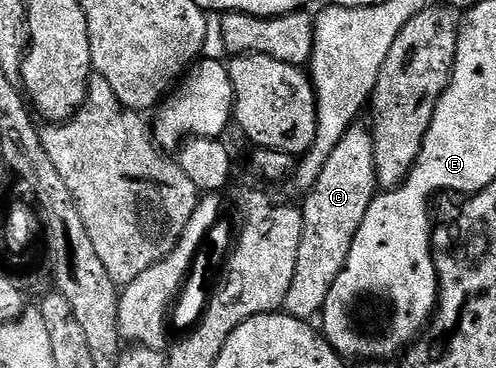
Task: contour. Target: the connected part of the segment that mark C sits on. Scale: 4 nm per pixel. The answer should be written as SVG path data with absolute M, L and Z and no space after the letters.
M361 122L354 123L343 134L339 146L331 150L323 174L319 174L312 188L308 189L305 204L300 205L303 238L299 242L295 278L291 278L291 290L287 290L285 299L284 311L288 315L306 322L320 317L327 294L331 294L331 286L335 286L335 278L339 278L347 254L351 254L351 242L355 242L363 214L367 214L378 188L372 131L366 125L364 128Z

